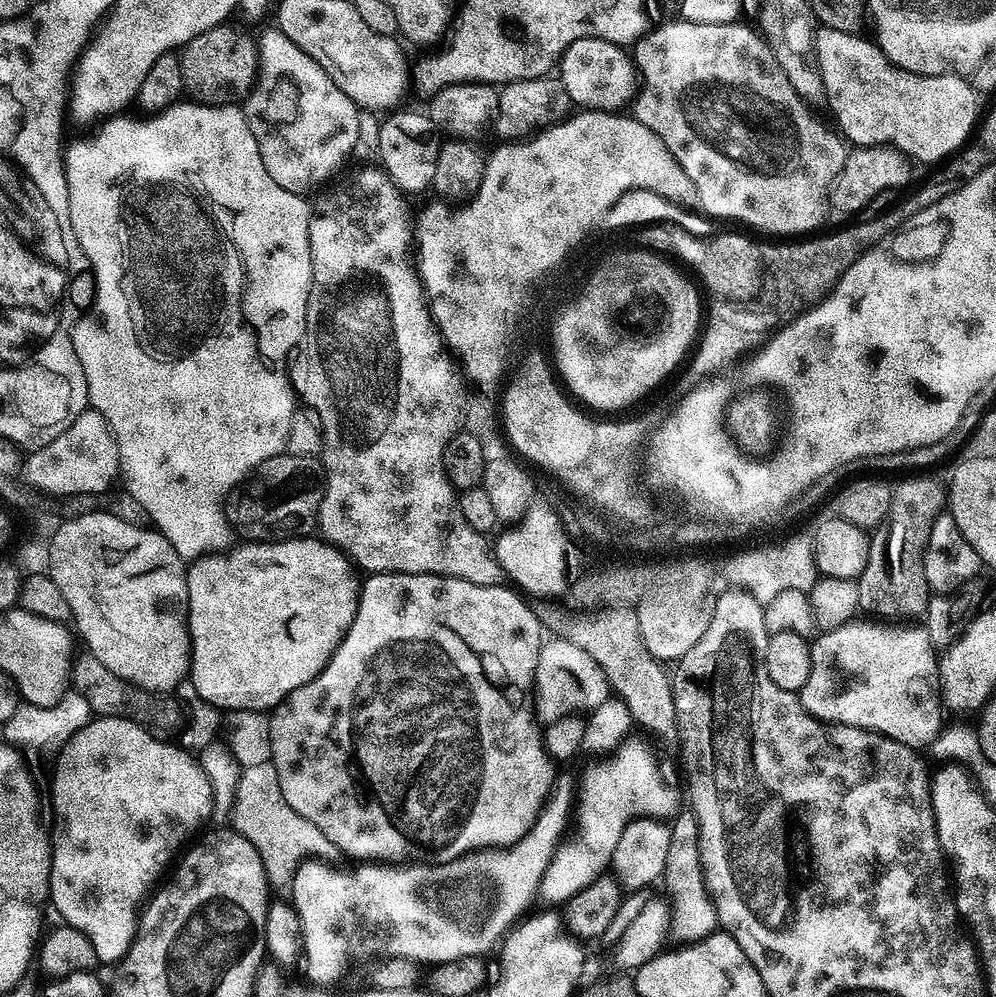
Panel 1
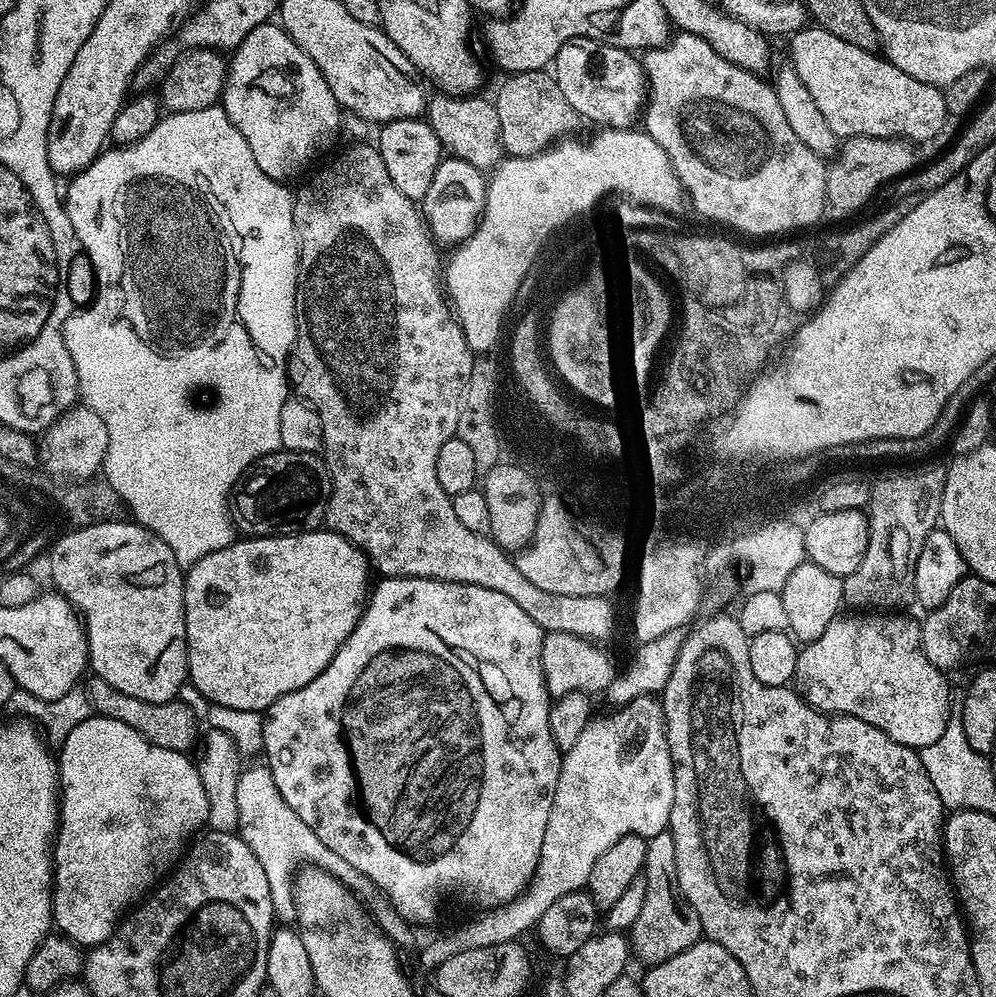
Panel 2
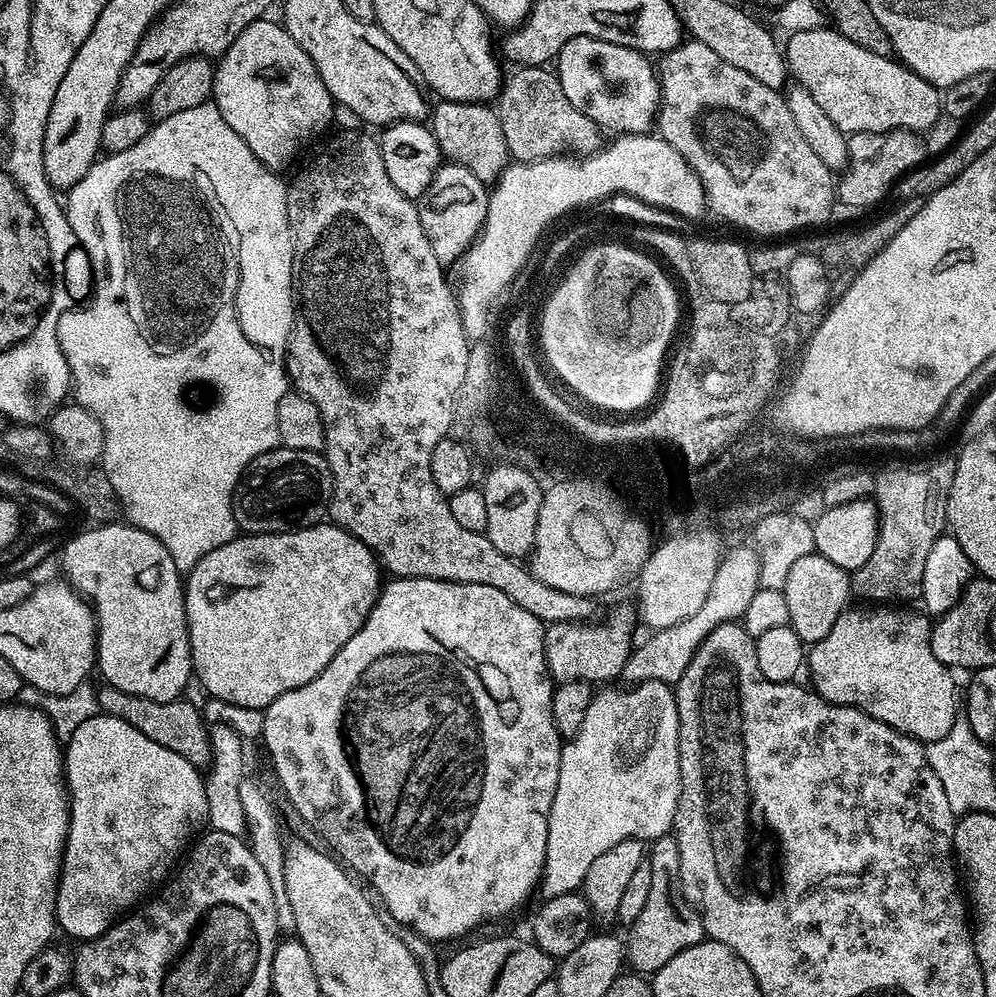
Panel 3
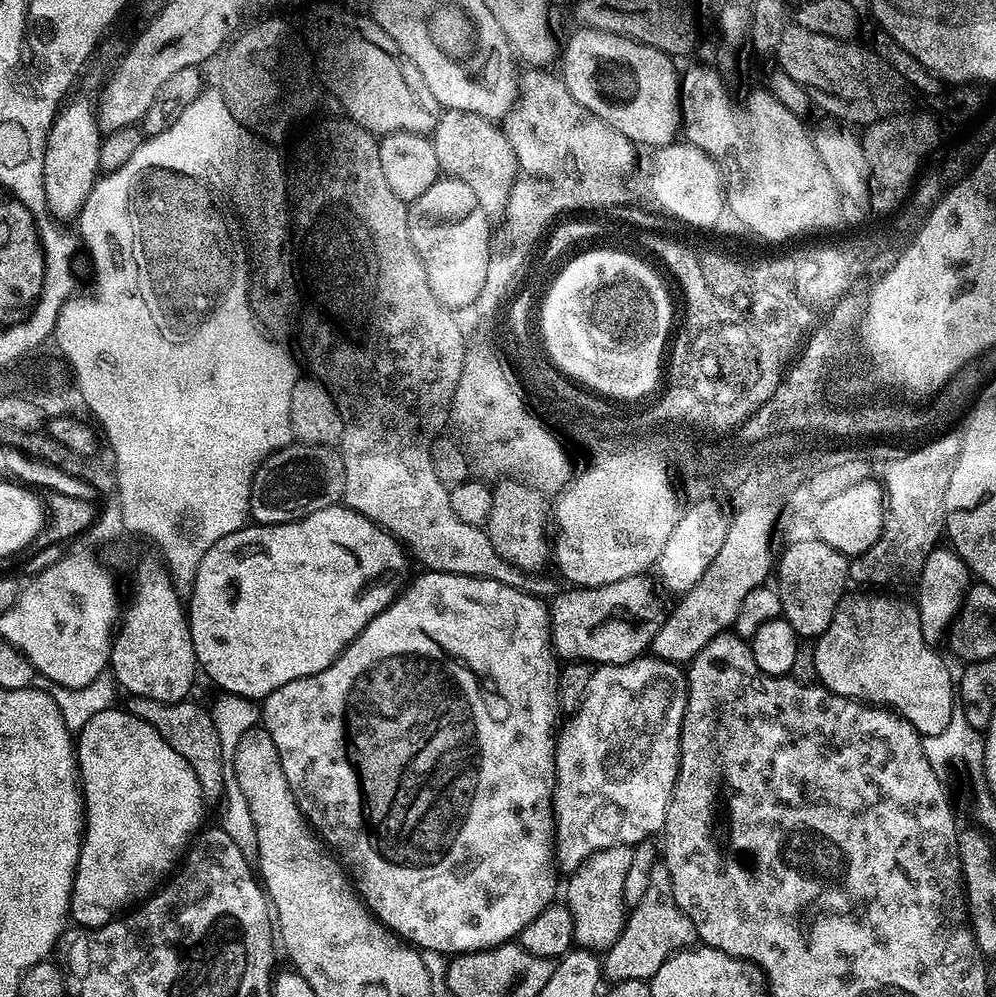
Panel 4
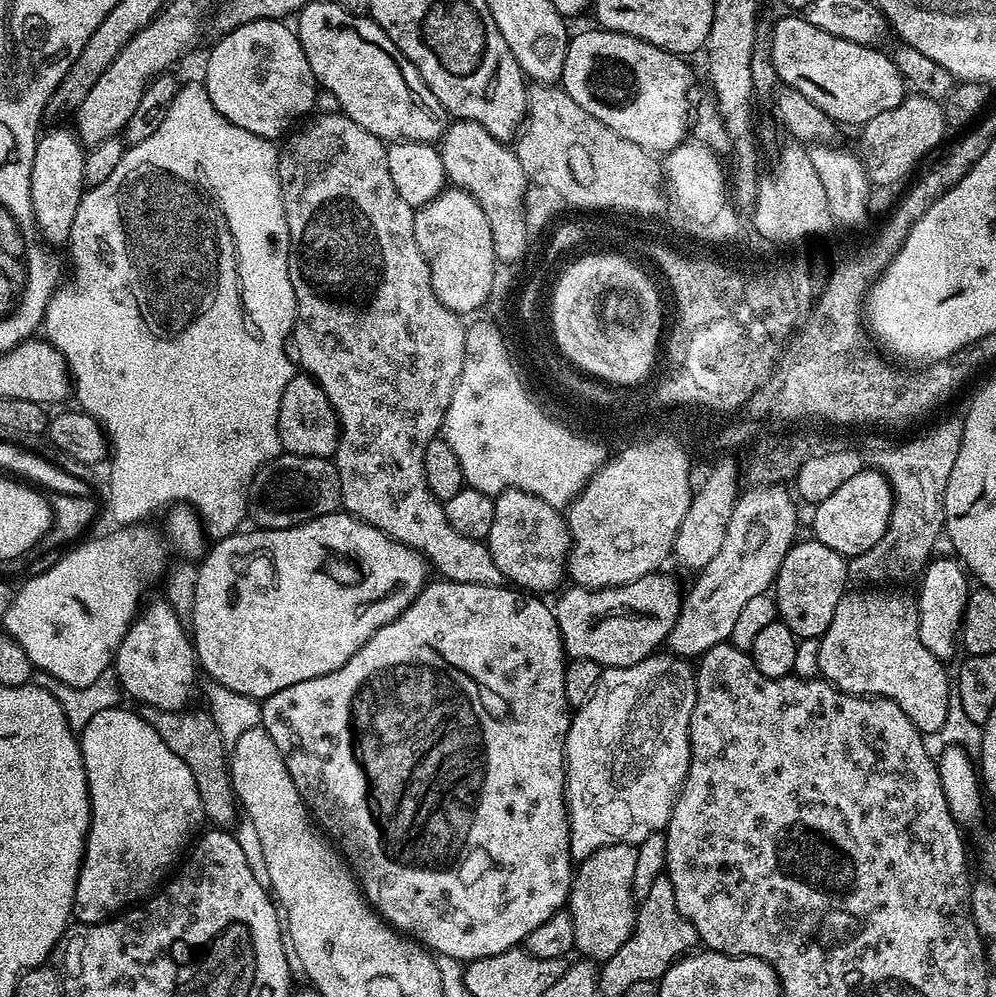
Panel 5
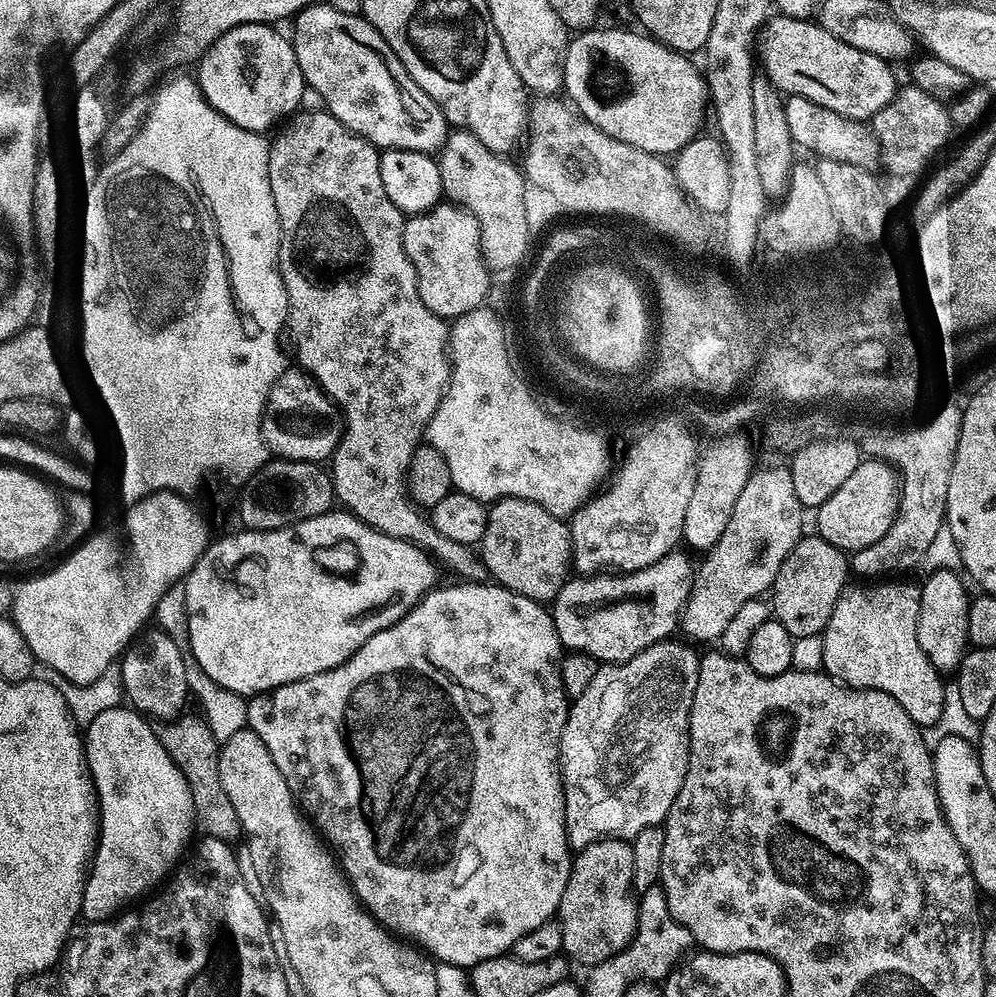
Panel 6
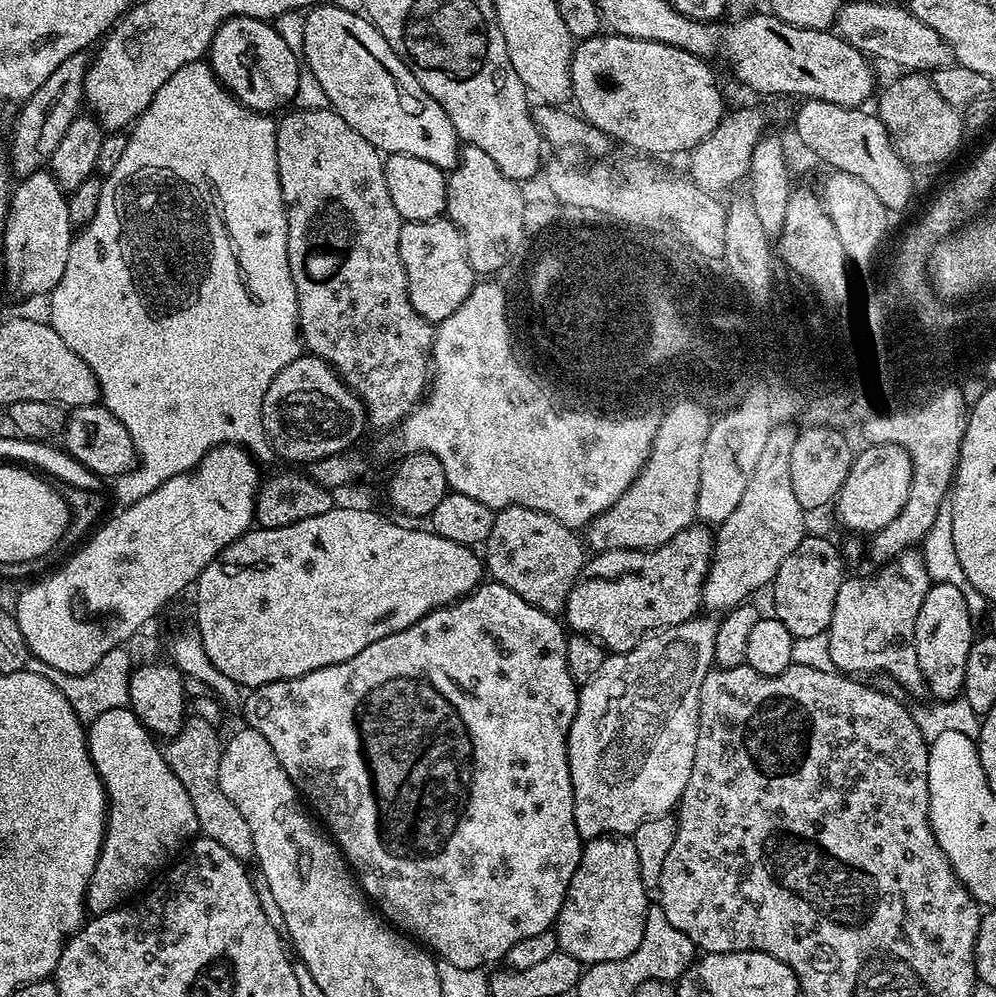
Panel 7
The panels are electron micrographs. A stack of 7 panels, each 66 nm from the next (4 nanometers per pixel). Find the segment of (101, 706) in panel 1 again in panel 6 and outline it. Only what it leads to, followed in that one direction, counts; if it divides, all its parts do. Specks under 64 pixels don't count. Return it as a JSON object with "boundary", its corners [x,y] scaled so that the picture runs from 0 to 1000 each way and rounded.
{"boundary":[[[182,717],[176,724],[162,725],[157,730],[157,738],[163,744],[167,756],[171,756],[171,760],[179,768],[179,772],[183,772],[191,788],[200,834],[205,839],[214,839],[216,843],[237,845],[243,839],[243,831],[239,812],[235,812],[227,792],[223,792],[223,780],[219,776],[222,747],[218,745],[206,721],[200,717],[189,717]]]}

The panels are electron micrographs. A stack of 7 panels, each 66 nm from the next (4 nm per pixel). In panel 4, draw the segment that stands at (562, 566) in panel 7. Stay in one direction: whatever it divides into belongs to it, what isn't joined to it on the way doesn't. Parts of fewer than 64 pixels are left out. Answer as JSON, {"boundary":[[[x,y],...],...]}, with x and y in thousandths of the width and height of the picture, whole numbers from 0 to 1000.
{"boundary":[[[506,479],[502,486],[494,489],[494,503],[492,504],[492,520],[488,527],[488,533],[498,555],[508,564],[512,564],[523,574],[531,576],[541,575],[542,569],[552,562],[552,506],[547,494],[534,489],[525,481]]]}

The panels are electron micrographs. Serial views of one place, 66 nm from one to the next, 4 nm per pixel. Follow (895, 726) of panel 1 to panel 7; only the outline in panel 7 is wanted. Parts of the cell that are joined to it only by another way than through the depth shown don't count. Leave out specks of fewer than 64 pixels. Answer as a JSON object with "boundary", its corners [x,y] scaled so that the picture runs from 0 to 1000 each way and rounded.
{"boundary":[[[920,552],[905,554],[899,562],[881,569],[877,578],[859,578],[848,580],[843,586],[841,600],[837,600],[837,616],[833,620],[830,638],[832,640],[833,659],[838,671],[847,676],[863,676],[859,674],[878,674],[891,676],[904,687],[909,695],[929,697],[926,672],[922,668],[918,652],[918,628],[922,624],[922,612],[926,612],[926,604],[934,589],[934,581],[928,561]]]}

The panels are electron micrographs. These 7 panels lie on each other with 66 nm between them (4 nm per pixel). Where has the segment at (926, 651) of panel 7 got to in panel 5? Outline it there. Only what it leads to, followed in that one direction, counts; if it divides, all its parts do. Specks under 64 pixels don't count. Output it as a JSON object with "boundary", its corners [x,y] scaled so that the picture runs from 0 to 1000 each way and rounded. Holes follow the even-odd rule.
{"boundary":[[[940,560],[933,565],[923,579],[924,598],[919,599],[922,616],[922,636],[926,640],[926,648],[934,652],[945,664],[962,654],[964,627],[968,625],[968,613],[974,597],[973,579],[960,560]],[[969,578],[969,579],[968,579]]]}

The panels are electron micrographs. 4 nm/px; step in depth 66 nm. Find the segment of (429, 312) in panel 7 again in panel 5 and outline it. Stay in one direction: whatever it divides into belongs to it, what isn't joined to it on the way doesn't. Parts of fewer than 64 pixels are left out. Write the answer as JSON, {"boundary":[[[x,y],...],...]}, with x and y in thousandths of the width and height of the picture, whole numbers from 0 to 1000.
{"boundary":[[[447,188],[414,214],[414,243],[430,269],[430,283],[439,302],[453,313],[473,313],[491,301],[493,279],[500,262],[484,209],[470,193]]]}

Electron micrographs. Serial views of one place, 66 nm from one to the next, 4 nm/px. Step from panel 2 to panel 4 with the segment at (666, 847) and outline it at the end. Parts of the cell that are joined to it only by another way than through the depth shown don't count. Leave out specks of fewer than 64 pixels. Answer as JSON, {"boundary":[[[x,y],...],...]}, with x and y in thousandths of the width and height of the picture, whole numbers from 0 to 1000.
{"boundary":[[[656,881],[653,893],[641,905],[639,911],[630,916],[627,932],[613,951],[609,952],[604,971],[611,984],[650,983],[675,959],[676,955],[685,955],[688,951],[698,948],[701,940],[697,925],[691,922],[683,910],[679,908],[675,886],[669,881]]]}

